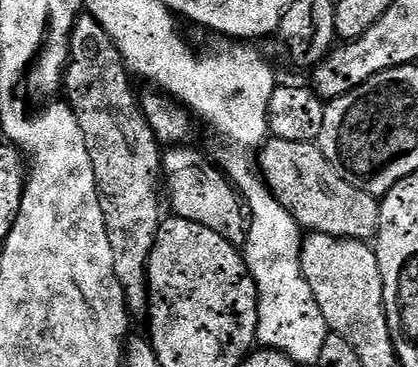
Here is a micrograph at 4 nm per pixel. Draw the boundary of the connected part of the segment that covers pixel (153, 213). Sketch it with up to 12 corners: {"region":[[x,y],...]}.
{"region":[[92,16],[65,100],[103,201],[128,313],[149,312],[161,145]]}

